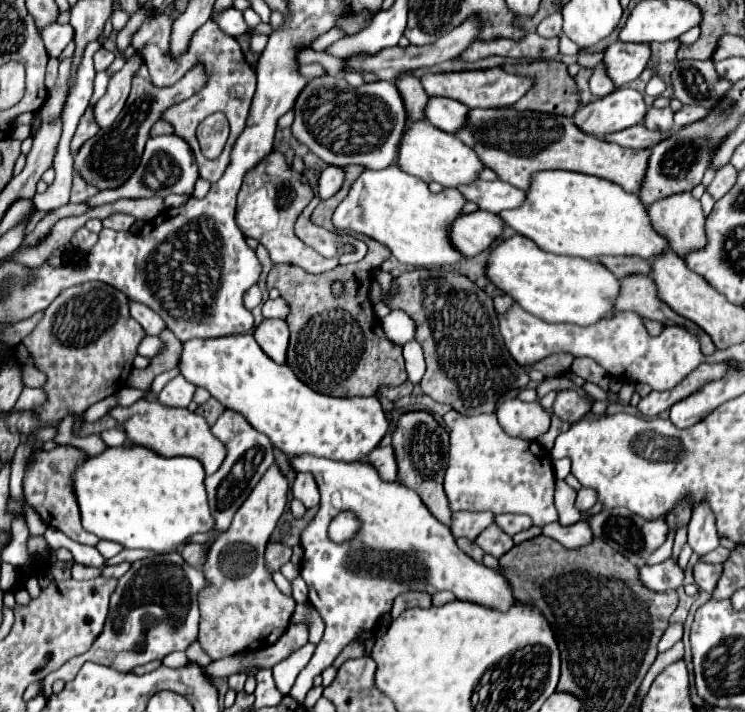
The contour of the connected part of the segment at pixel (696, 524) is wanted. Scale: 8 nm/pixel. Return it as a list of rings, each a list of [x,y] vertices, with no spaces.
[[[699,503],[693,509],[693,517],[689,523],[689,545],[697,555],[707,555],[719,547],[715,517],[705,503]]]

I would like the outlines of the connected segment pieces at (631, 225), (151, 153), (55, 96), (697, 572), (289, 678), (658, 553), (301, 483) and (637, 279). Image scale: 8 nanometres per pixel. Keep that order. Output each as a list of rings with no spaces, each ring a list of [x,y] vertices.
[[[541,171],[533,175],[531,189],[521,207],[499,213],[505,225],[533,239],[541,249],[555,255],[599,259],[605,255],[637,255],[653,259],[671,251],[667,237],[661,237],[635,193],[623,191],[617,183],[595,179],[573,171]]]
[[[159,135],[147,141],[139,167],[133,171],[131,179],[117,187],[115,191],[99,191],[87,203],[97,207],[105,203],[115,203],[119,199],[143,199],[143,197],[167,197],[171,193],[191,193],[195,181],[199,179],[197,163],[189,145],[177,135]]]
[[[67,59],[67,61],[63,61],[63,63],[59,65],[57,85],[55,85],[53,91],[49,91],[47,103],[41,107],[41,119],[43,119],[43,123],[49,123],[53,117],[57,117],[57,113],[59,113],[61,107],[63,107],[63,101],[65,101],[65,95],[67,95],[69,65],[71,65],[71,59]]]
[[[697,563],[693,567],[693,577],[695,577],[695,583],[699,585],[699,589],[703,589],[705,593],[713,593],[713,589],[721,577],[721,571],[723,571],[721,565]]]
[[[307,643],[299,649],[295,649],[291,655],[287,655],[283,661],[279,661],[277,665],[273,665],[273,679],[275,679],[275,685],[277,689],[287,695],[297,679],[297,675],[301,673],[301,669],[309,663],[311,655],[315,651],[315,645]]]
[[[669,528],[669,533],[667,536],[667,541],[657,549],[654,554],[652,554],[647,560],[647,565],[654,565],[665,561],[671,557],[672,548],[674,544],[675,531]]]
[[[299,473],[291,491],[293,491],[293,497],[301,499],[305,507],[319,505],[319,487],[315,487],[315,477],[313,475]]]
[[[629,275],[629,277],[621,279],[621,293],[617,297],[615,309],[617,311],[633,311],[633,313],[641,315],[643,319],[651,319],[651,321],[657,321],[663,325],[681,325],[699,337],[701,351],[705,355],[711,355],[715,351],[711,337],[699,325],[695,325],[693,321],[671,311],[671,307],[667,307],[667,303],[663,303],[657,297],[655,283],[651,277]]]

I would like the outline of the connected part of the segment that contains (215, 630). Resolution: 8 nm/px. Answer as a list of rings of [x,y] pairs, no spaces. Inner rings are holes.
[[[273,463],[245,503],[237,509],[227,533],[223,533],[209,549],[209,557],[203,567],[209,587],[199,593],[199,643],[213,661],[247,649],[265,649],[273,645],[289,627],[295,611],[295,599],[277,589],[263,561],[269,535],[275,531],[277,521],[285,511],[287,495],[289,481],[281,473],[279,465]]]

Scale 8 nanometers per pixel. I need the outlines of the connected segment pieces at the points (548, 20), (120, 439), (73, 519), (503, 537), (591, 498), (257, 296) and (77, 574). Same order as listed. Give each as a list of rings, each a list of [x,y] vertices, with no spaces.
[[[555,13],[555,15],[549,15],[545,17],[539,27],[537,27],[537,33],[541,37],[557,37],[561,33],[561,25],[563,25],[563,17],[561,13]]]
[[[111,429],[101,433],[103,441],[108,446],[120,446],[127,440],[127,435],[123,430]]]
[[[59,445],[53,451],[41,451],[29,459],[25,479],[23,479],[23,489],[25,489],[27,503],[41,515],[41,519],[49,527],[63,531],[67,537],[71,537],[77,543],[95,547],[99,543],[99,537],[83,531],[79,503],[75,499],[75,489],[73,489],[73,475],[77,467],[85,463],[85,459],[87,459],[87,453],[73,445]]]
[[[491,525],[491,527],[487,527],[477,539],[475,539],[475,543],[485,551],[485,553],[489,553],[489,555],[493,555],[493,557],[501,557],[501,555],[505,555],[515,543],[513,543],[513,539],[501,529],[501,527],[497,527],[497,525]]]
[[[581,489],[581,491],[577,493],[575,507],[579,507],[579,511],[583,513],[583,511],[591,509],[591,507],[595,505],[595,501],[597,501],[597,497],[595,497],[595,491],[593,491],[593,489]]]
[[[253,285],[245,295],[243,295],[243,301],[245,301],[245,307],[251,311],[253,307],[257,307],[261,303],[261,291],[257,285]]]
[[[75,563],[71,571],[73,571],[73,579],[77,579],[77,581],[95,579],[95,577],[99,577],[99,575],[101,575],[101,569],[95,569],[95,567],[87,567],[87,565],[79,565],[79,563]]]

